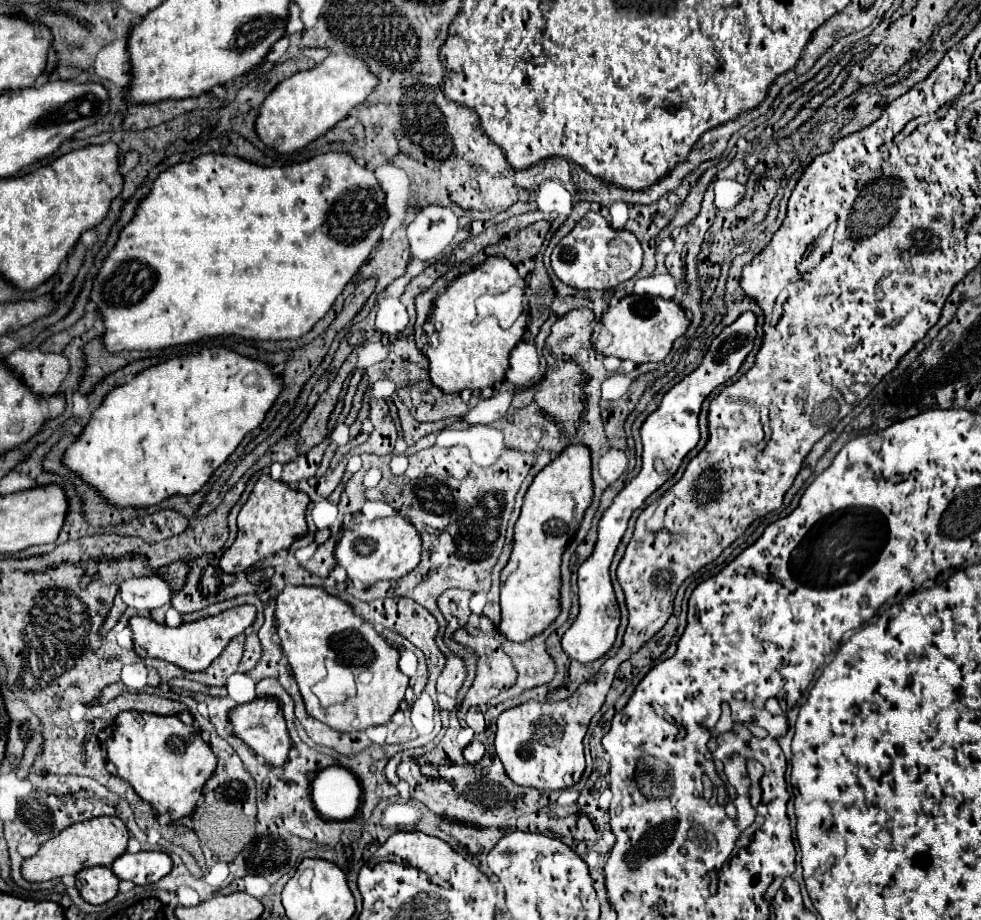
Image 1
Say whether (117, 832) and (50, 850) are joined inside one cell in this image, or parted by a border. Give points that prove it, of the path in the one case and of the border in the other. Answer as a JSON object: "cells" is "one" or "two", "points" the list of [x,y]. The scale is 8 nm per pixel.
{"cells":"one","points":[[88,847]]}

